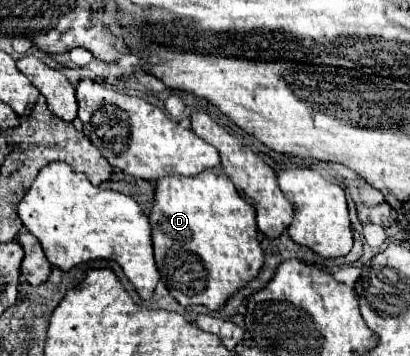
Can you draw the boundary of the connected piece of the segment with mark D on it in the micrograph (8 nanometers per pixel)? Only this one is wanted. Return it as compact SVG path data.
M221 167L205 169L193 177L159 179L149 223L161 281L181 305L221 309L229 295L251 281L263 265L255 209L237 193Z

